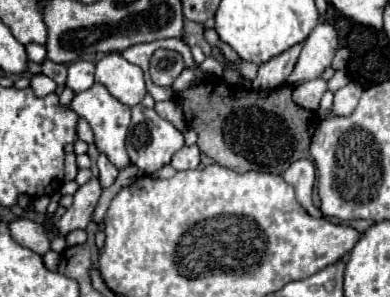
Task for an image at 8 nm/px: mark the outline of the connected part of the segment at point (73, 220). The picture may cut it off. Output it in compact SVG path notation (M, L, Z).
M92 177L88 183L80 185L74 193L72 207L62 215L62 219L56 221L56 227L60 235L66 235L74 229L86 229L86 225L92 221L92 213L98 205L98 199L102 195L102 187L98 177Z

